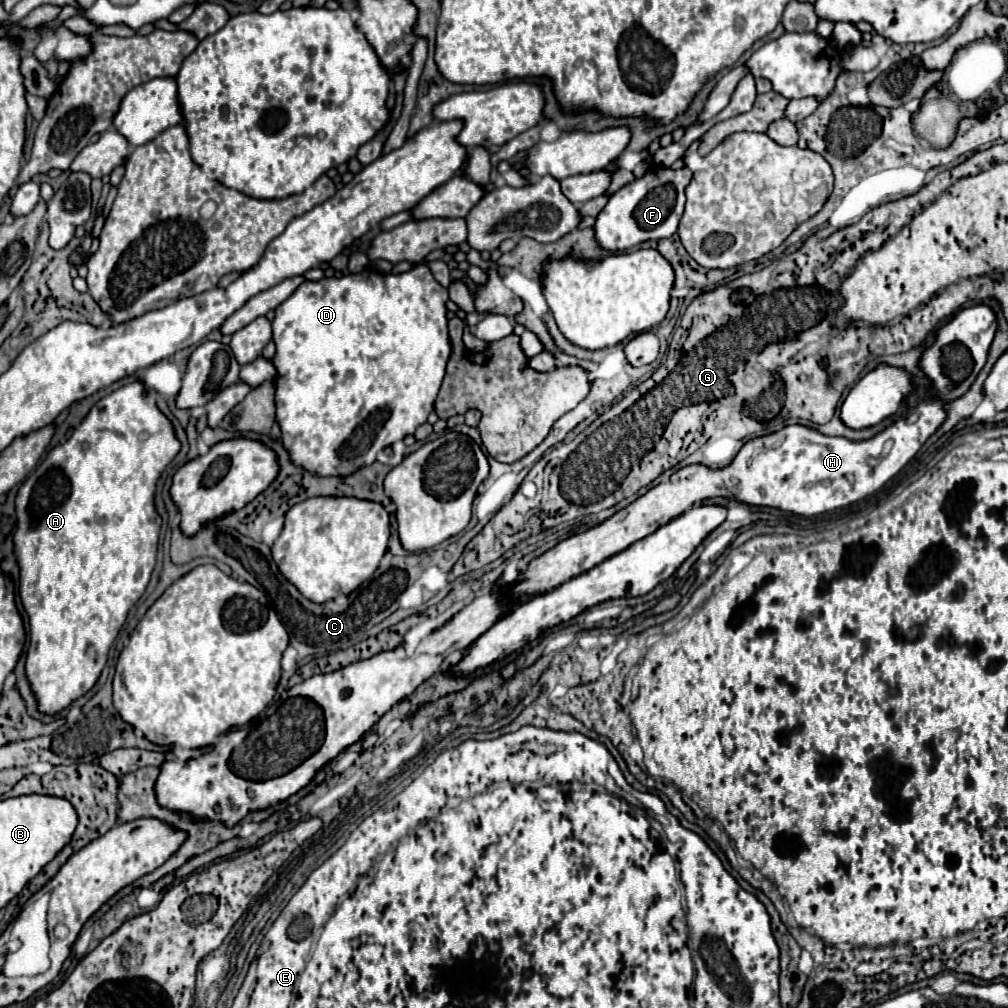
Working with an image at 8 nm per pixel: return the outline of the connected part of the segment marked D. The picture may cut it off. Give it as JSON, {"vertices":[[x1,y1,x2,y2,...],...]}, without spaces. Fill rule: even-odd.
{"vertices":[[415,265,405,273,379,273,373,269,361,273,349,273,343,277,323,277,319,281,305,281,297,287,297,291,283,301,275,309,273,319,273,341,277,345,277,353,273,357,273,365,277,369,275,385,275,405,277,405,277,421,283,435,283,445,289,449,291,459,303,469,315,475,337,475,345,477,357,471,359,467,371,465,377,459,377,453,387,445,403,439,405,435,413,435,419,425,427,421,427,415,433,411,439,387,445,377,445,367,451,355,451,339,449,339,449,321,447,321,447,289,435,281,427,265]]}

